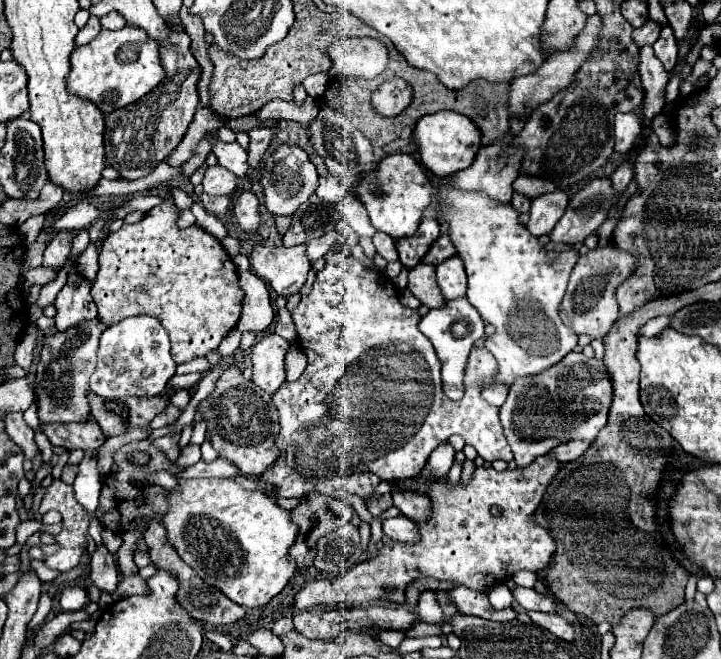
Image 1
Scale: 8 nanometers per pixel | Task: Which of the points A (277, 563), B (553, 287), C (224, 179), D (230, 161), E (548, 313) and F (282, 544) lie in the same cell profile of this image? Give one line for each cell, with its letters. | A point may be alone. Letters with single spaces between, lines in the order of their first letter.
A F
B E
C
D

